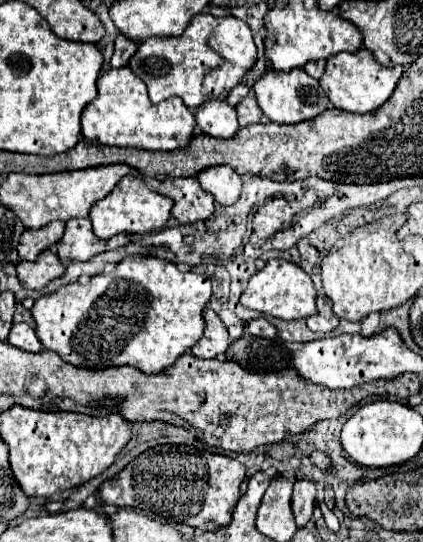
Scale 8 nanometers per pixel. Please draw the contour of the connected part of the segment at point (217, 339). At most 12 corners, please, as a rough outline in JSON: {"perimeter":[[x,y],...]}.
{"perimeter":[[211,309],[205,333],[191,347],[195,357],[215,359],[229,347],[227,327]]}

